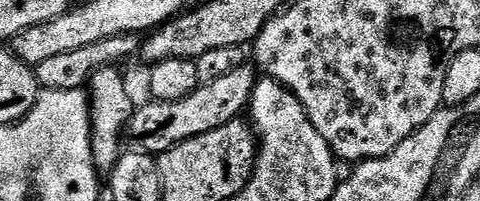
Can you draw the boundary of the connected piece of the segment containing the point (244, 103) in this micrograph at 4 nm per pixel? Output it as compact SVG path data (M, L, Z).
M248 64L229 72L229 76L221 76L221 80L202 83L192 94L181 100L148 101L148 106L140 105L135 115L131 117L129 134L139 141L136 143L148 154L156 156L164 154L193 136L213 132L213 128L221 128L225 124L236 121L242 115L239 113L242 110L244 113L250 107L251 93L255 90L256 81L256 67Z

